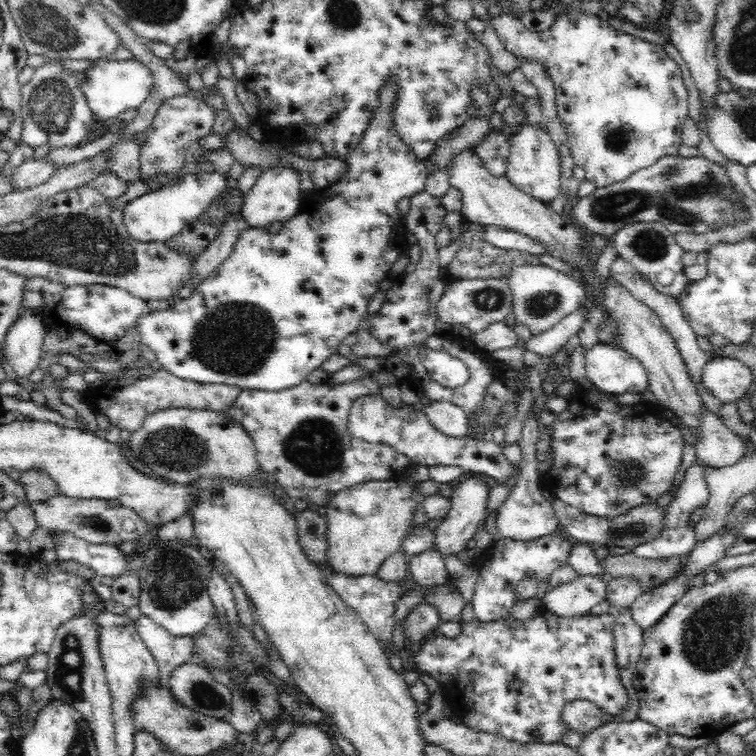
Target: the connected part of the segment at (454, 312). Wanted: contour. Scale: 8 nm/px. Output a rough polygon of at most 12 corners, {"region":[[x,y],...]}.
{"region":[[503,279],[450,280],[439,318],[471,333],[503,322],[512,295]]}

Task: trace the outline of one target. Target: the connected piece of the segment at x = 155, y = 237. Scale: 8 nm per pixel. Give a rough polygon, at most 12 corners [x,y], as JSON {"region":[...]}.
{"region":[[186,174],[122,206],[126,232],[165,243],[202,216],[227,178]]}

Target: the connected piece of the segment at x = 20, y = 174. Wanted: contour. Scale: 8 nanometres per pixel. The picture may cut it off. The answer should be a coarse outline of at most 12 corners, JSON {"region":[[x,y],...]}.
{"region":[[39,153],[14,170],[14,191],[46,182],[56,169]]}

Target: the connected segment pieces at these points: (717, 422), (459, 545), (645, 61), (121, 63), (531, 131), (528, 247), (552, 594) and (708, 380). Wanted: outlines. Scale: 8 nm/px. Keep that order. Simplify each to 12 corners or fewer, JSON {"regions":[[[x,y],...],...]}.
{"regions":[[[704,403],[696,457],[712,468],[736,464],[753,446]],[[461,482],[436,528],[440,559],[465,553],[485,518],[488,487]],[[580,10],[531,32],[595,188],[678,153],[688,92],[664,48]],[[136,59],[91,61],[78,86],[98,120],[124,117],[153,94]],[[542,124],[508,134],[504,176],[548,203],[563,182],[559,150]],[[481,225],[488,244],[533,255],[544,247],[525,234]],[[608,575],[543,590],[543,608],[576,616],[606,601]],[[734,357],[709,359],[701,386],[735,402],[755,381]]]}

